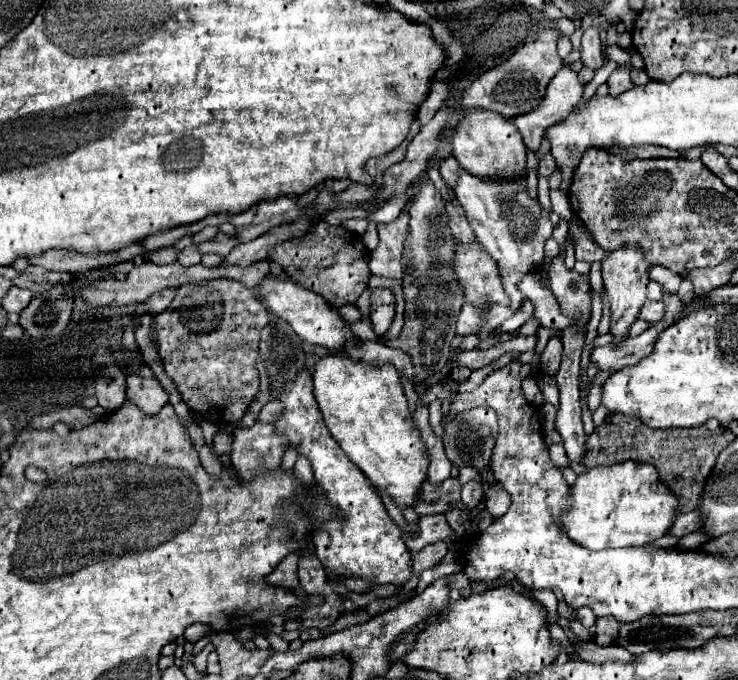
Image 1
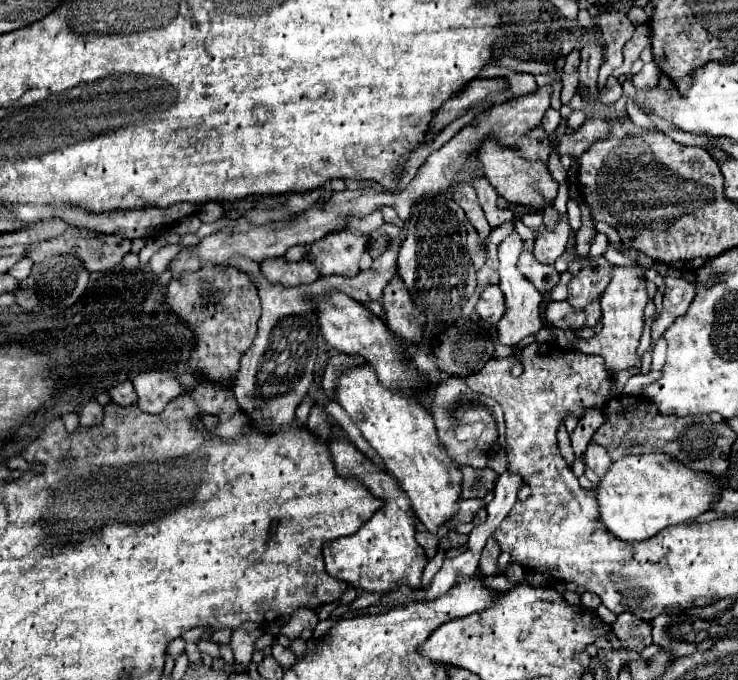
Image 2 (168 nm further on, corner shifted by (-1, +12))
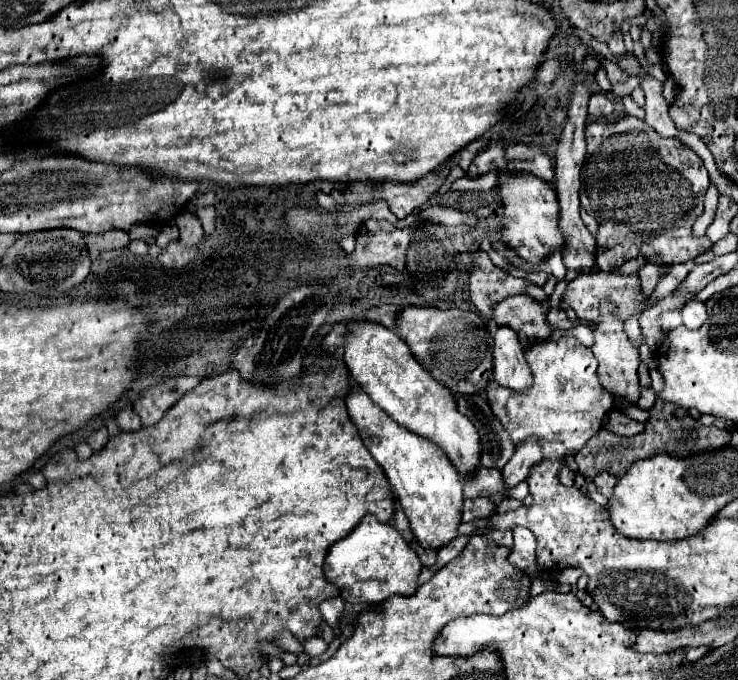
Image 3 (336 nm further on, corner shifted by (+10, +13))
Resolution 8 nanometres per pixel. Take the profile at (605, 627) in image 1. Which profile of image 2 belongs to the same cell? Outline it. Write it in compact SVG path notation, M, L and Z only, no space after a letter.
M618 614L616 622L612 624L612 632L616 634L616 638L620 640L620 644L626 650L636 650L640 652L642 648L652 644L652 636L650 636L650 624L638 620L632 614Z

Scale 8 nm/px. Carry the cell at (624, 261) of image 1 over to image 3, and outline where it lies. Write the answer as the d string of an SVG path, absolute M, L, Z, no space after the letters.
M603 301L601 303L601 319L599 319L599 327L595 331L595 345L593 345L593 353L595 353L595 359L599 361L599 369L597 369L597 377L599 377L599 383L615 397L615 403L619 399L635 405L637 399L639 399L639 377L637 377L637 367L639 367L639 351L635 345L631 345L631 341L627 339L625 335L625 329L623 329L623 321L615 315L617 307Z

